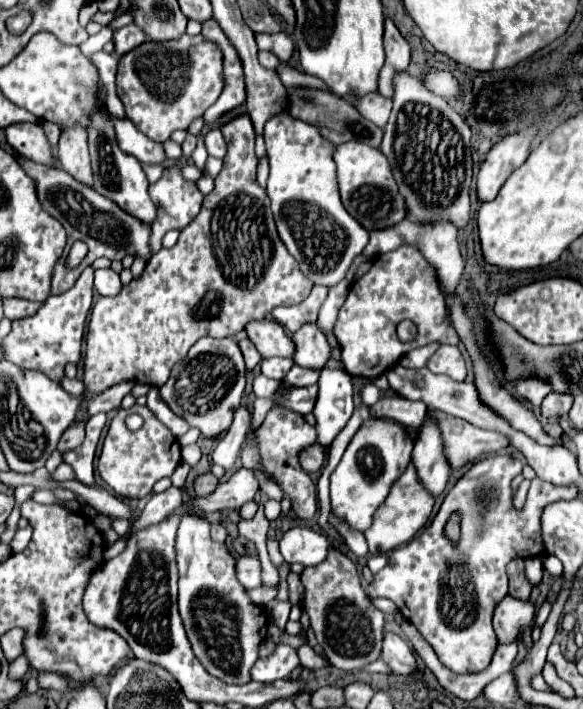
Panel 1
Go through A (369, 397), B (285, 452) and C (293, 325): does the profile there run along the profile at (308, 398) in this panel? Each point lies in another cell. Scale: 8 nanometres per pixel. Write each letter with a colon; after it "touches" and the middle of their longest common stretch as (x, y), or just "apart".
A: apart
B: touches (290, 409)
C: apart

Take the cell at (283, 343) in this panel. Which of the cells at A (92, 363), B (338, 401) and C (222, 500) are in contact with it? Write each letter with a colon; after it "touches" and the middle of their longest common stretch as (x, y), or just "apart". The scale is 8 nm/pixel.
A: touches (256, 320)
B: apart
C: apart

